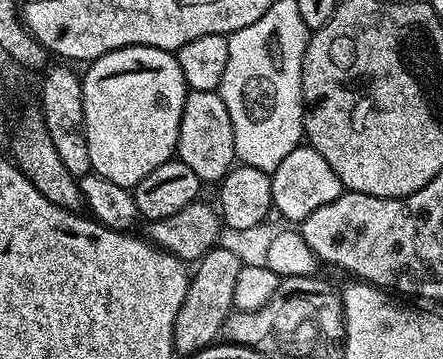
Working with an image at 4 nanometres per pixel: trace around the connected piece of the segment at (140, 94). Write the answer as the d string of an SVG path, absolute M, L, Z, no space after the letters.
M122 47L116 51L105 53L99 59L90 60L87 72L82 72L83 80L83 108L85 109L85 137L89 141L89 161L94 174L113 181L116 185L130 187L132 189L139 184L142 179L149 177L157 165L165 165L176 154L179 146L179 130L181 129L181 113L187 100L188 85L185 77L181 77L181 65L178 58L172 52L160 47Z

